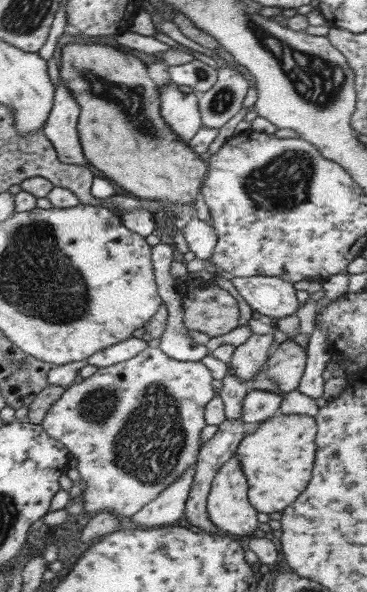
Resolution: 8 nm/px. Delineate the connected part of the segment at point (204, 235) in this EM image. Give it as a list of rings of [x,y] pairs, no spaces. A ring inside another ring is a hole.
[[[199,218],[191,220],[182,229],[182,233],[189,249],[199,259],[210,259],[213,257],[219,235],[211,222],[206,222]]]

